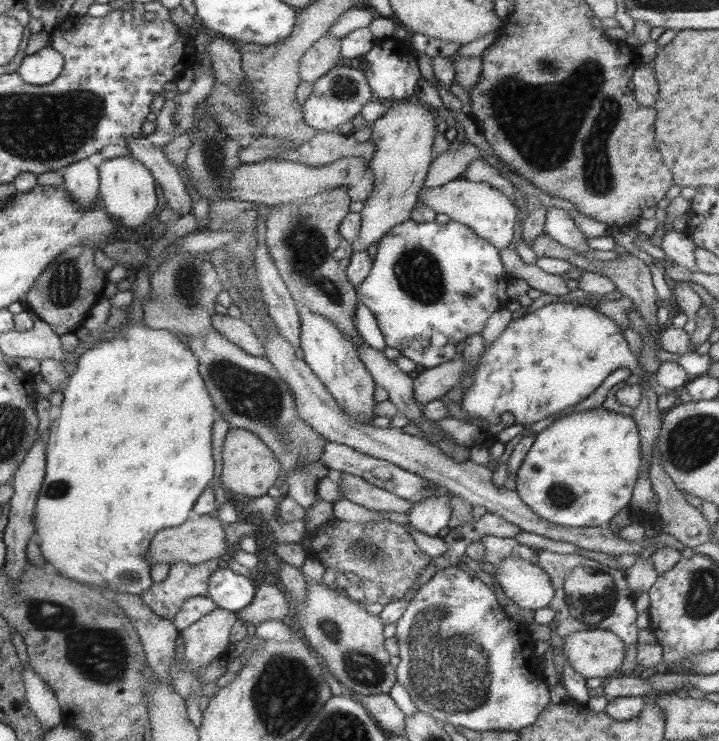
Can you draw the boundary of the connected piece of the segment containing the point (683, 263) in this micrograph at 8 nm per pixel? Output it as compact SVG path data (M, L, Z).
M664 230L659 254L666 256L675 266L684 267L689 272L697 271L693 248L695 243L684 231Z

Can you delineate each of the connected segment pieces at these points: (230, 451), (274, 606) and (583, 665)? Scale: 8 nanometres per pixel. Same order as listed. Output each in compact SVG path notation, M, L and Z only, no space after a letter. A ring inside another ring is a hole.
M229 427L222 443L221 457L223 468L219 480L226 492L231 492L239 499L255 499L266 495L267 490L274 487L281 468L266 443L251 431L239 427Z
M262 583L255 590L251 603L233 614L243 624L248 622L256 627L257 624L267 620L281 621L284 616L287 616L287 611L288 604L285 602L283 590L278 586Z
M585 629L563 636L562 654L571 670L584 679L614 676L623 662L625 643L611 631Z

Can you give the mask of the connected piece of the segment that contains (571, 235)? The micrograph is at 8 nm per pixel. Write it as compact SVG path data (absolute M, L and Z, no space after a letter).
M549 207L545 212L544 230L549 238L552 238L563 248L571 250L578 256L585 257L589 252L587 247L587 237L583 235L581 229L573 223L573 218L565 210L558 207Z

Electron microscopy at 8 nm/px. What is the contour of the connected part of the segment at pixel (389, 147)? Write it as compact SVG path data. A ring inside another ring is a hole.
M413 100L393 104L381 118L370 124L370 139L375 143L374 156L369 162L374 177L374 190L360 210L361 226L352 244L354 252L366 250L395 225L409 220L412 208L418 201L425 172L430 168L431 142L435 130L433 118L419 105L420 102L413 104Z

